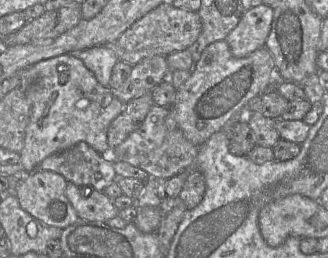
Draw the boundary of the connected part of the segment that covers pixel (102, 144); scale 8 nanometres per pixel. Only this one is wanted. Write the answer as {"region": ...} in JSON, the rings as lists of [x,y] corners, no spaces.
{"region":[[[62,54],[39,61],[20,74],[19,88],[30,103],[30,120],[26,130],[20,163],[24,172],[33,172],[48,156],[66,150],[79,142],[86,142],[100,154],[110,154],[107,131],[111,122],[123,111],[124,103],[110,87],[102,86],[95,75],[73,54]]]}

